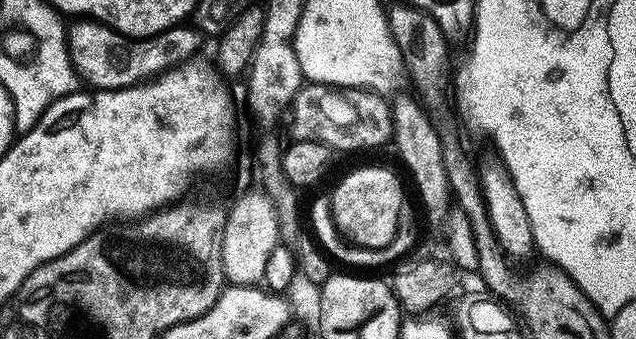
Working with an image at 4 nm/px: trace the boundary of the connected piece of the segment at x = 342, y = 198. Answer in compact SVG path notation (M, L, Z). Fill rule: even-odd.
M357 168L349 172L331 192L333 225L351 244L364 248L387 246L397 234L397 224L401 221L405 192L401 180L389 168Z

